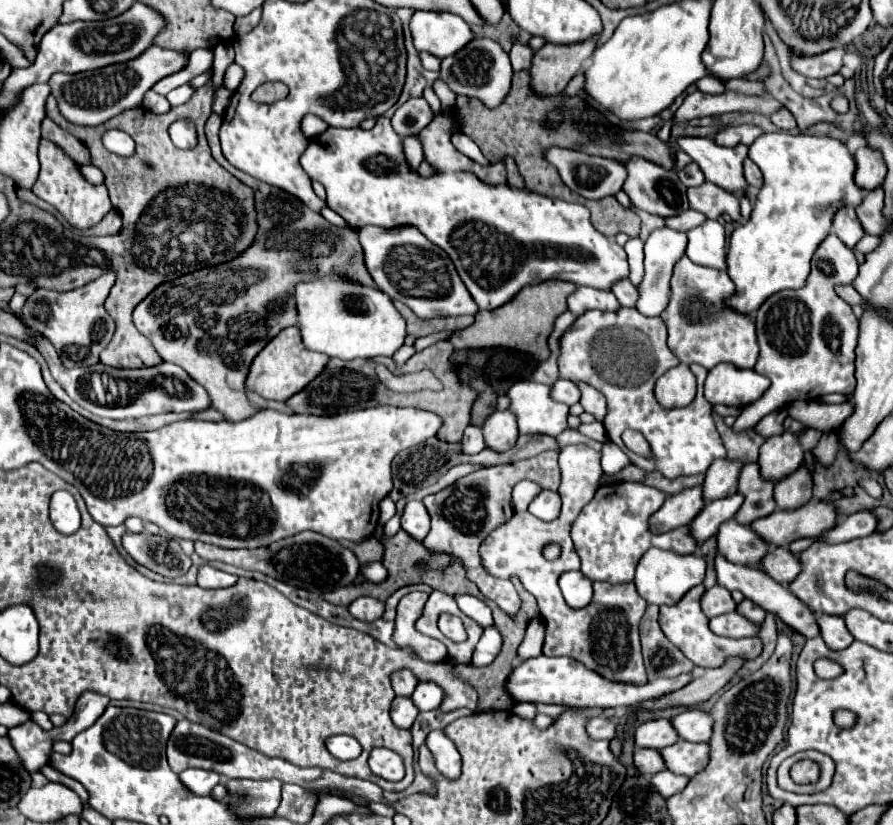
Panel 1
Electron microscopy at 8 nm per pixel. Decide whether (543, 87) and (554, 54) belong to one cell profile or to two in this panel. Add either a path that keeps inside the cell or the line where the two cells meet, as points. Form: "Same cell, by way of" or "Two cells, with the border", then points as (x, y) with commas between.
Same cell, by way of (551, 71)

